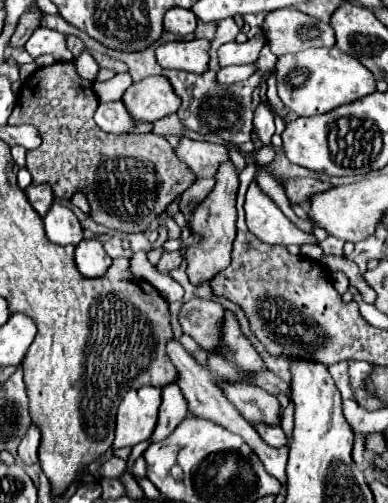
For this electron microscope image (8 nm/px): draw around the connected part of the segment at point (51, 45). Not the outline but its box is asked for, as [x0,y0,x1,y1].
[24,28,72,62]

